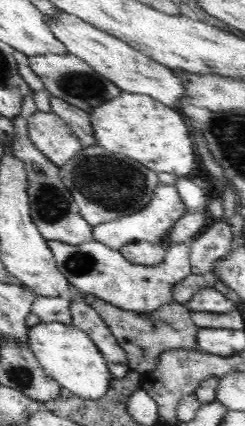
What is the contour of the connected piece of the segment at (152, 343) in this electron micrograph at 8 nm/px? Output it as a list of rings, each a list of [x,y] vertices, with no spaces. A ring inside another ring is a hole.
[[[74,290],[79,293],[81,299],[94,308],[98,315],[101,316],[101,319],[110,327],[110,330],[113,332],[113,335],[118,339],[122,348],[126,351],[127,356],[129,357],[130,367],[132,370],[138,371],[140,374],[144,374],[148,371],[151,371],[159,359],[160,353],[164,352],[164,349],[173,349],[173,348],[198,348],[197,342],[195,339],[197,333],[197,326],[191,317],[191,310],[188,310],[183,304],[175,303],[174,301],[170,303],[161,304],[159,307],[152,309],[149,313],[144,311],[143,313],[128,311],[128,309],[122,309],[116,305],[110,304],[108,301],[92,295],[92,293],[79,292],[79,290]]]

